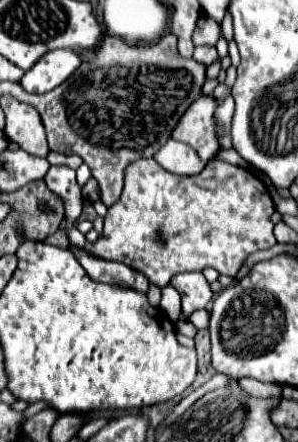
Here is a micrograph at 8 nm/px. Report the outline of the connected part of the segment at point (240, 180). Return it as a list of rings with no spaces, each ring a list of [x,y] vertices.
[[[145,158],[125,168],[121,198],[107,210],[99,240],[95,244],[85,240],[85,246],[83,240],[69,240],[69,246],[103,260],[123,262],[163,288],[175,274],[189,270],[215,268],[219,274],[235,276],[249,254],[277,242],[269,220],[273,212],[265,184],[245,168],[211,160],[201,174],[179,176]]]

